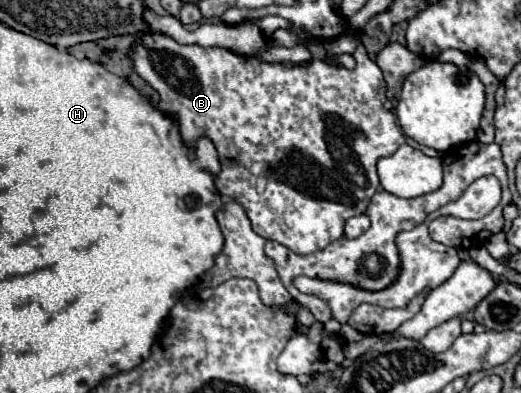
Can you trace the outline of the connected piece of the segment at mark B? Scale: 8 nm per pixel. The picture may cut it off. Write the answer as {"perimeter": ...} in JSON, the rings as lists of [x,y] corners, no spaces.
{"perimeter":[[[147,32],[143,36],[143,40],[133,46],[133,52],[131,52],[135,72],[159,92],[161,100],[157,104],[157,110],[177,120],[183,144],[189,146],[189,148],[195,148],[197,140],[201,136],[209,138],[215,144],[215,150],[217,150],[217,156],[219,156],[219,164],[221,164],[221,172],[215,174],[215,186],[217,186],[219,194],[223,196],[223,200],[237,200],[245,208],[245,212],[247,212],[247,216],[249,216],[249,220],[253,224],[253,230],[259,236],[263,236],[267,240],[273,240],[273,242],[279,242],[279,244],[291,248],[295,254],[301,254],[301,256],[317,252],[317,250],[323,250],[327,244],[331,244],[333,240],[343,236],[343,224],[345,224],[347,218],[365,214],[371,196],[379,188],[379,178],[377,178],[377,170],[375,170],[377,158],[391,156],[401,144],[405,143],[413,146],[413,148],[417,148],[429,157],[438,155],[436,150],[419,145],[411,138],[403,136],[401,126],[399,126],[397,116],[395,116],[395,110],[393,110],[393,102],[385,96],[387,88],[385,88],[383,74],[381,74],[379,66],[367,56],[363,46],[359,46],[355,50],[355,54],[353,54],[353,58],[357,60],[355,70],[347,70],[347,68],[339,68],[339,66],[327,64],[323,60],[323,52],[321,52],[323,46],[321,44],[313,44],[311,50],[317,50],[313,54],[311,62],[287,66],[283,62],[263,62],[257,56],[239,56],[235,52],[227,52],[227,48],[215,48],[215,46],[203,48],[203,46],[197,46],[197,44],[179,44],[179,42],[171,40],[167,34]]]}

